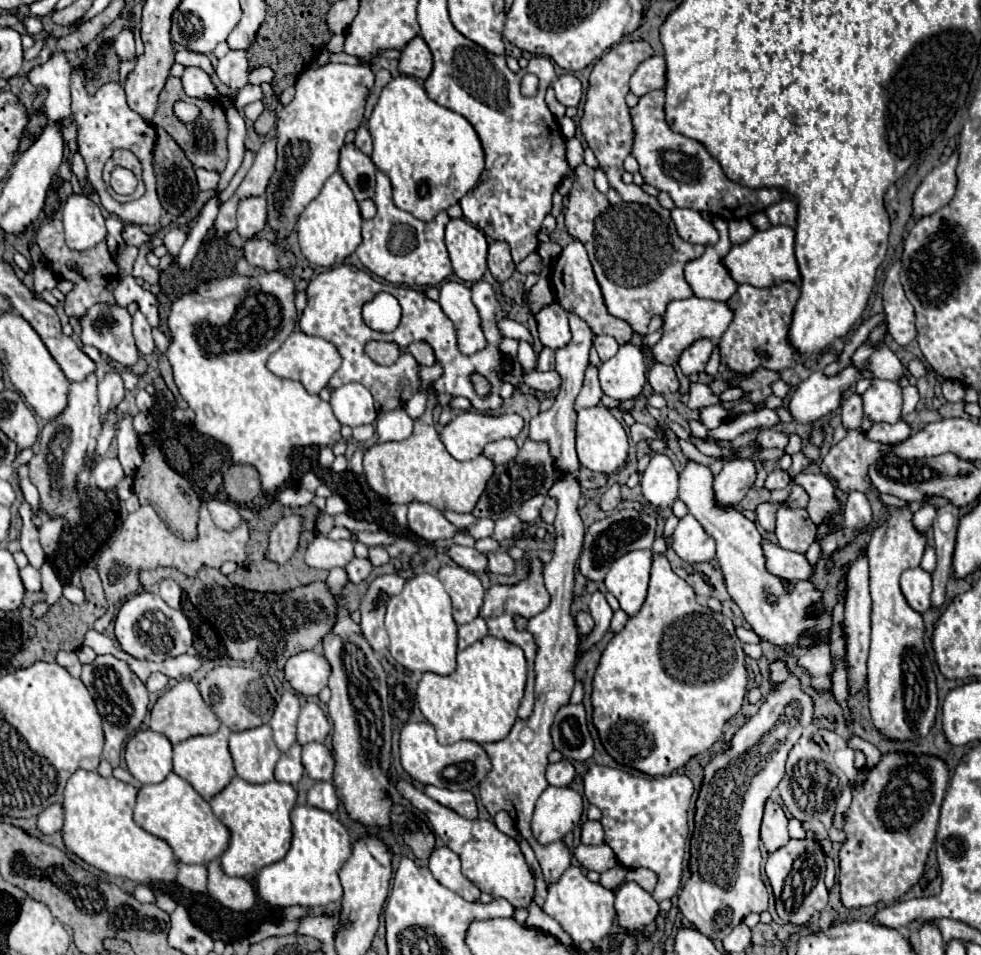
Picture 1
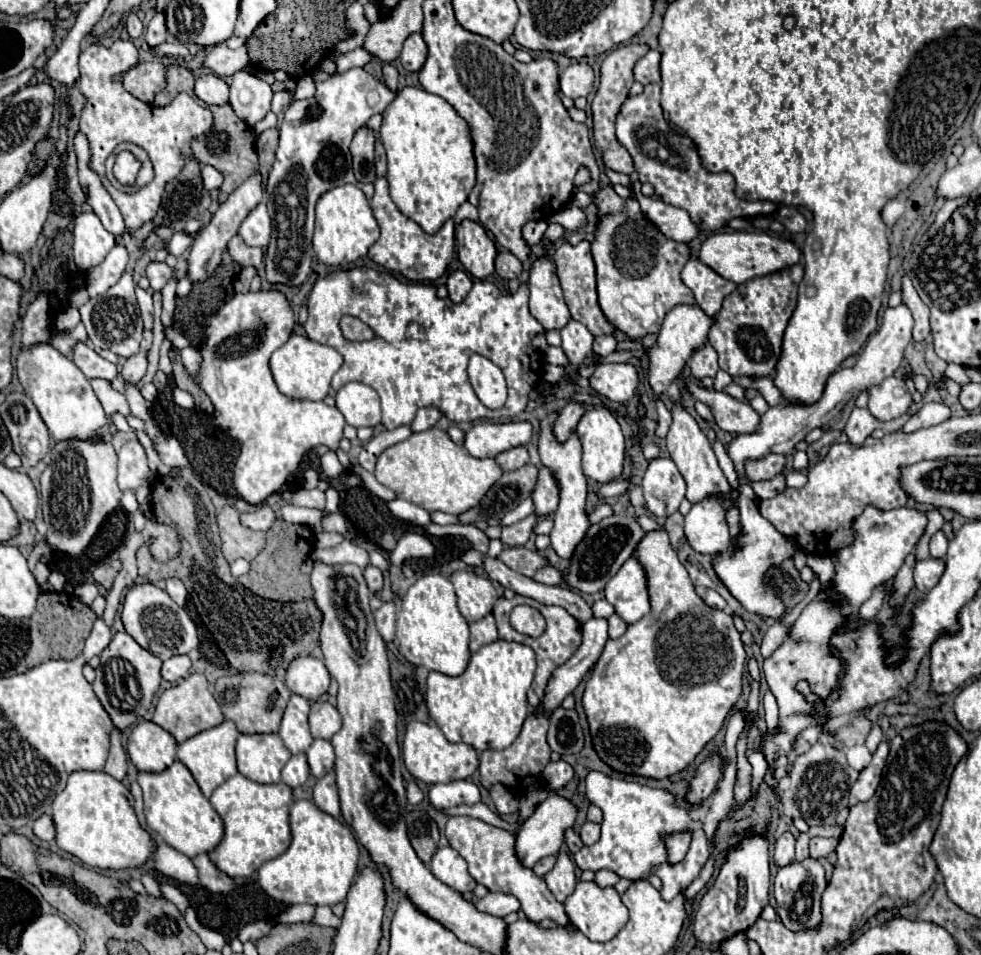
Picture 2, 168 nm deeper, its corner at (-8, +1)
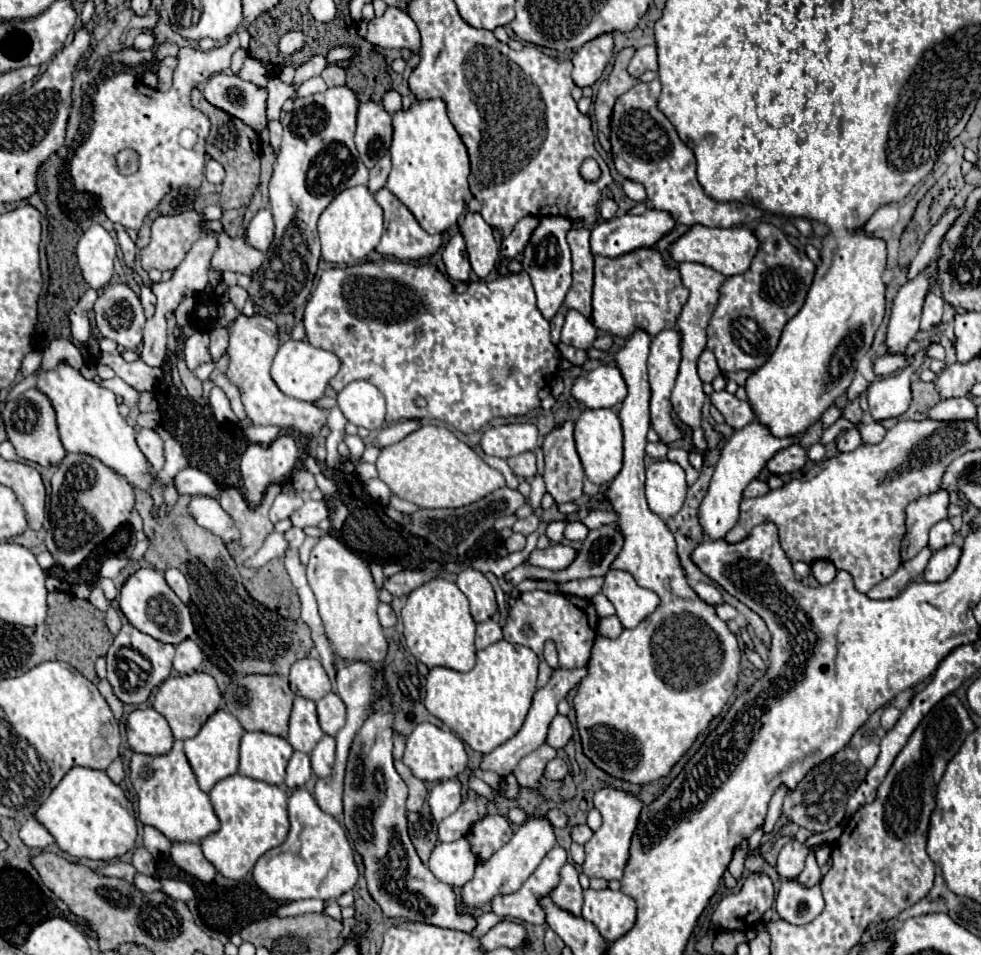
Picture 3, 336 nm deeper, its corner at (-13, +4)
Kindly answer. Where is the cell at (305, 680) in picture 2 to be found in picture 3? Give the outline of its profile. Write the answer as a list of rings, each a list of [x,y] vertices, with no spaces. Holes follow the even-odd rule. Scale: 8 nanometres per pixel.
[[[302,658],[290,668],[290,688],[296,696],[320,700],[332,690],[332,682],[326,676],[320,660]]]

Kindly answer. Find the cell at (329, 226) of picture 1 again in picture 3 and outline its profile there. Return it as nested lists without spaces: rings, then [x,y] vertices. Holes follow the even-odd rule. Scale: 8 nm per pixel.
[[[354,186],[340,192],[318,220],[318,238],[322,244],[322,258],[326,262],[354,266],[378,246],[380,236],[382,212],[366,186]]]

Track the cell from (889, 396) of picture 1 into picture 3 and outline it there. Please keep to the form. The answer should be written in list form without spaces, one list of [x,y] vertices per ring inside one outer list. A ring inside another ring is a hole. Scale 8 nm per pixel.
[[[922,347],[915,355],[914,362],[900,370],[898,374],[878,378],[868,388],[868,404],[870,416],[874,420],[886,420],[902,416],[912,400],[910,382],[916,376],[916,370],[925,360],[926,347]]]

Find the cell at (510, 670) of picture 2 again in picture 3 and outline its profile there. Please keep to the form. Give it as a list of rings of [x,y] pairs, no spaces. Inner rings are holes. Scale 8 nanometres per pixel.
[[[500,640],[476,654],[474,670],[462,674],[432,668],[426,680],[426,708],[440,718],[464,744],[482,754],[508,742],[522,728],[536,692],[539,658],[526,646]]]

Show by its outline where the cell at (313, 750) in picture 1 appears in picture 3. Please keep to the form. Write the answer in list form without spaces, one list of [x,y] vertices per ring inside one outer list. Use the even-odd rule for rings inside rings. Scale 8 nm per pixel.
[[[324,736],[310,754],[310,760],[312,760],[312,770],[318,778],[328,776],[334,766],[334,738]]]

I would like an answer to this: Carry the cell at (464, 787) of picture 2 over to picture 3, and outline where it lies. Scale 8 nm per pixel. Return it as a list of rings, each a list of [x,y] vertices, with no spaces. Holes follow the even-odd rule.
[[[458,780],[438,782],[428,796],[430,812],[432,812],[436,822],[440,822],[446,816],[450,816],[452,812],[456,812],[460,802],[462,802],[462,786],[460,786]]]

